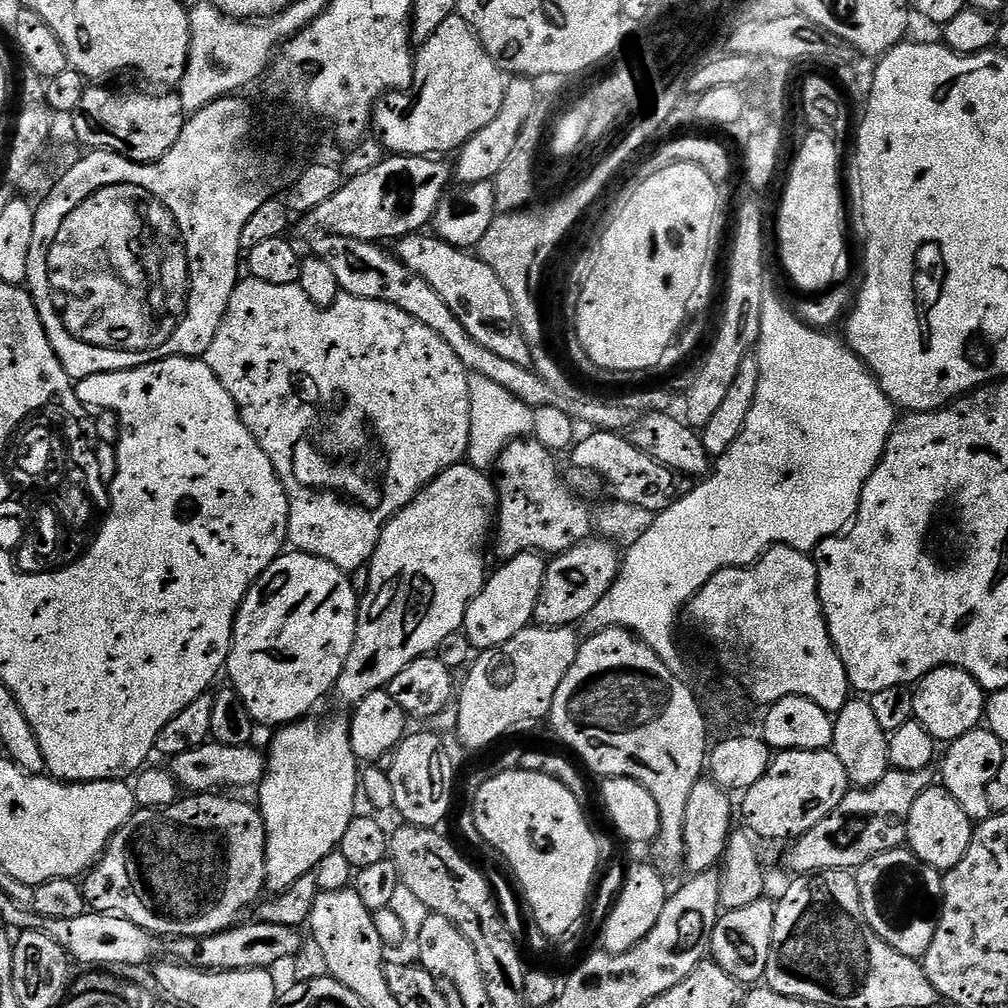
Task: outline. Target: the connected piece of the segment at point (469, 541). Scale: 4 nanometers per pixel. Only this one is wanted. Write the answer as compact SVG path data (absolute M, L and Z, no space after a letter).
M461 462L450 466L445 472L439 472L433 480L425 486L422 491L413 498L407 506L402 509L397 516L393 516L383 528L380 529L380 537L376 543L376 549L372 555L370 563L367 565L368 589L363 589L362 599L358 604L356 613L356 637L354 646L350 646L350 658L346 658L346 666L342 666L342 674L338 678L335 691L340 692L342 699L348 706L355 706L366 698L366 694L387 689L388 684L395 676L406 670L410 662L414 662L420 656L435 653L440 647L442 638L450 638L450 634L461 631L464 627L464 615L468 609L468 604L484 588L486 571L484 572L484 551L489 551L490 537L494 532L494 525L498 519L498 497L493 477L487 471L475 468L474 465Z

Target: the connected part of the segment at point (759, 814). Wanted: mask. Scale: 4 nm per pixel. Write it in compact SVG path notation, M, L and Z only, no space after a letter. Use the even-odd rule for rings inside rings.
M831 750L777 751L762 778L743 793L744 820L748 823L747 831L761 841L763 841L762 839L795 841L796 837L814 830L814 826L818 826L818 822L822 822L822 818L831 814L838 806L838 802L842 802L842 798L846 798L849 790L846 766L842 766L842 762L837 758L835 752Z

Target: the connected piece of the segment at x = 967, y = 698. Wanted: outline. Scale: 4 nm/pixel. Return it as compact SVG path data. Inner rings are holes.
M936 668L915 685L914 718L938 742L962 738L970 730L981 727L986 716L986 693L979 682L961 668Z

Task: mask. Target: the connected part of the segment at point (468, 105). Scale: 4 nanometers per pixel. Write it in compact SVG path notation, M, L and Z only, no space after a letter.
M459 14L446 18L425 44L419 45L414 56L412 86L399 92L387 92L372 111L371 131L375 139L389 153L398 156L432 156L452 152L464 147L464 143L478 130L490 126L502 110L502 98L506 94L506 73L494 57L482 46L476 31Z

